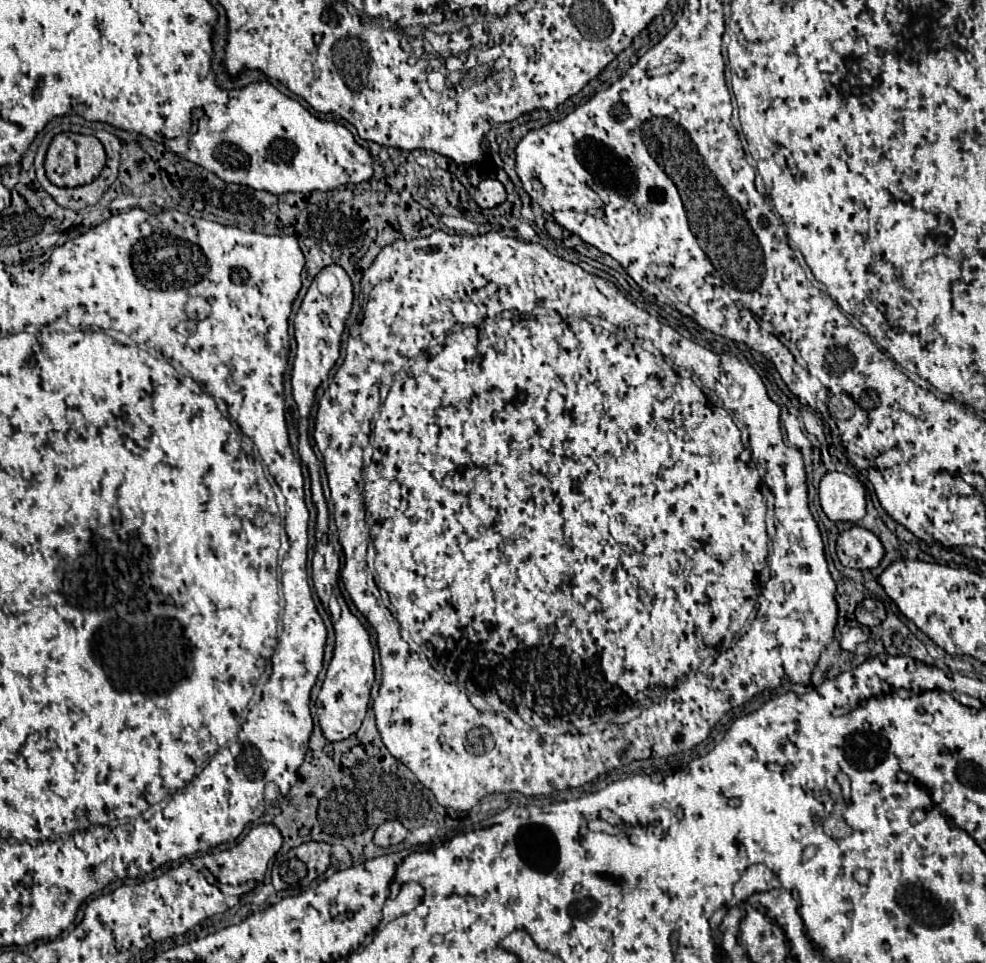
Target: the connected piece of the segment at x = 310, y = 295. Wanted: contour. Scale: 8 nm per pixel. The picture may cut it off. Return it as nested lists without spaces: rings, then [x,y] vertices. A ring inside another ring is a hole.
[[[328,265],[324,271],[334,273],[338,279],[338,285],[332,293],[324,295],[318,291],[318,279],[312,281],[298,313],[294,319],[294,329],[296,329],[296,341],[298,341],[298,351],[296,351],[296,359],[294,359],[294,367],[292,367],[292,395],[294,401],[300,411],[300,421],[298,421],[298,453],[300,459],[308,471],[310,471],[311,493],[312,499],[317,510],[316,527],[318,535],[326,534],[329,524],[329,511],[322,493],[322,485],[320,485],[320,462],[316,459],[310,443],[308,443],[308,415],[314,403],[314,393],[320,387],[322,381],[328,379],[328,374],[340,357],[340,339],[344,333],[344,323],[346,317],[350,315],[352,309],[352,281],[346,275],[346,271],[340,265]]]

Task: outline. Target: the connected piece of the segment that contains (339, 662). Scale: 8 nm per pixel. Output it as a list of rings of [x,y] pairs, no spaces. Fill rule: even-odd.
[[[338,597],[338,603],[342,607],[342,615],[334,623],[336,629],[334,657],[328,665],[326,679],[322,683],[322,691],[318,693],[318,701],[316,701],[318,723],[328,741],[342,741],[360,729],[370,703],[370,689],[374,683],[374,661],[372,661],[372,645],[368,631],[350,613],[342,597]]]

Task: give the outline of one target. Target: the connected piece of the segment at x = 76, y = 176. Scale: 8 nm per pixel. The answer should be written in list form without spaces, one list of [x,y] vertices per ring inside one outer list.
[[[60,133],[52,139],[48,153],[46,153],[46,177],[58,185],[58,187],[78,187],[78,185],[86,185],[92,179],[96,179],[100,175],[100,171],[106,165],[106,153],[102,143],[92,137],[92,135],[82,135],[82,133]]]

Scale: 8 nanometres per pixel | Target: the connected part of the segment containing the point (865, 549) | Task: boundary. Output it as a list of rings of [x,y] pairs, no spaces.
[[[862,527],[844,531],[836,541],[836,555],[844,567],[850,569],[872,569],[884,557],[880,539]]]

